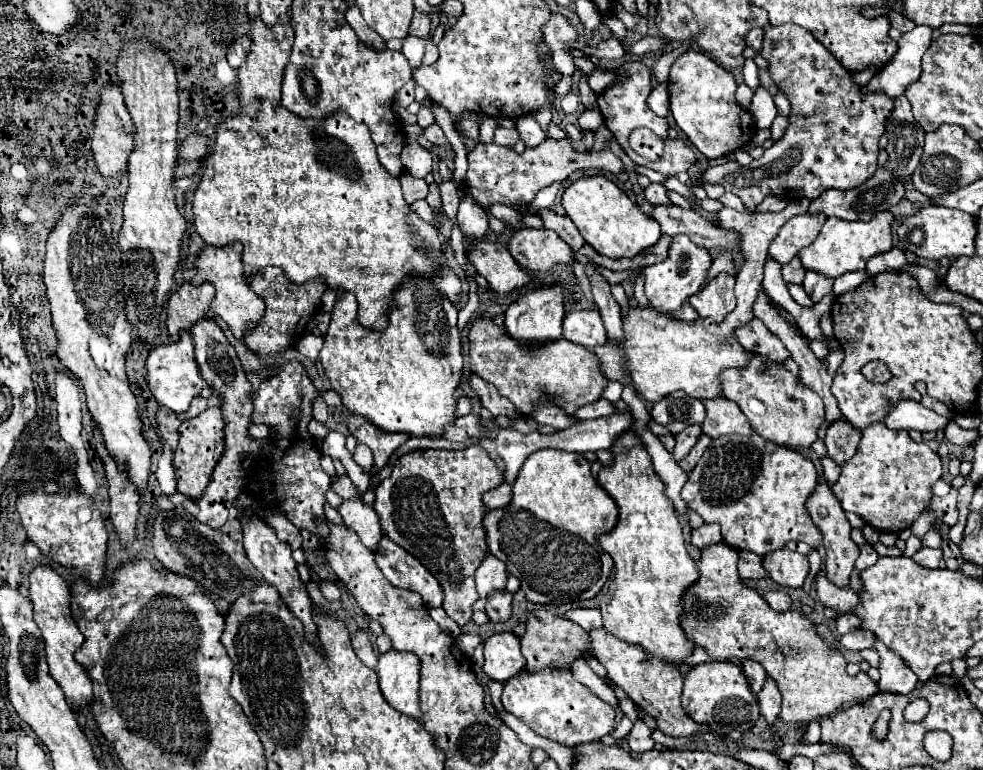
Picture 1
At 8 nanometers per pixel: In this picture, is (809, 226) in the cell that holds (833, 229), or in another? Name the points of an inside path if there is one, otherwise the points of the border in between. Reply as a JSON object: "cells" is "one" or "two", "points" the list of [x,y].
{"cells":"two","points":[[798,255],[802,248],[810,246],[816,240],[822,226],[826,223],[827,217]]}

